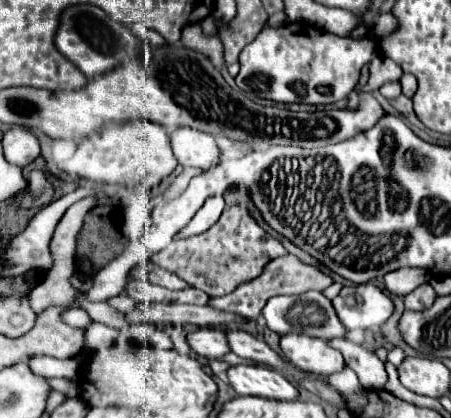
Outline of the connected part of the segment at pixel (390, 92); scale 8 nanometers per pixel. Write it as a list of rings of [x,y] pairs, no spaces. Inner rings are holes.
[[[399,81],[385,82],[385,84],[379,88],[379,92],[383,94],[387,100],[397,98],[397,96],[401,94],[401,84],[399,84]]]

